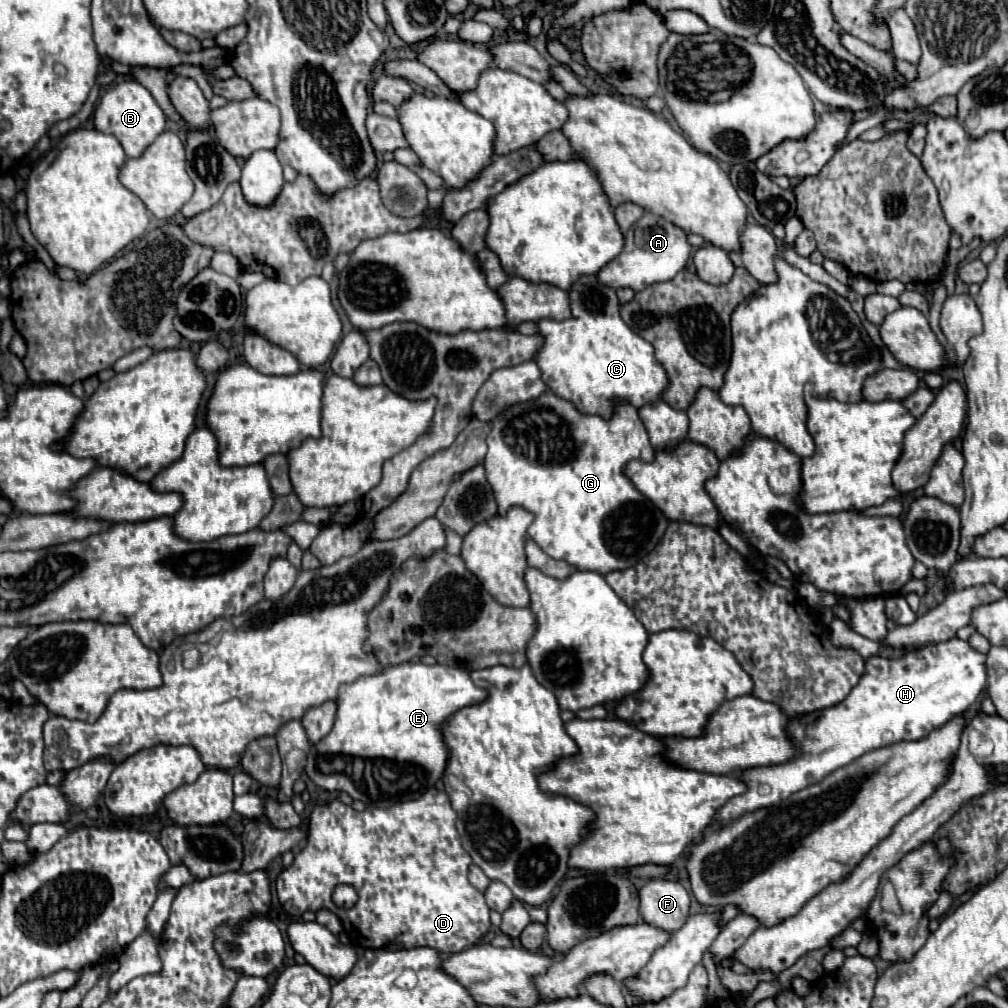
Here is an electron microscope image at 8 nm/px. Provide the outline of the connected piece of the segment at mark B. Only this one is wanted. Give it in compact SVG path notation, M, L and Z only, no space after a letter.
M125 80L113 84L103 92L103 96L97 102L93 122L97 130L113 134L121 142L127 158L139 158L145 152L145 148L165 130L167 116L145 86L141 86L135 80Z

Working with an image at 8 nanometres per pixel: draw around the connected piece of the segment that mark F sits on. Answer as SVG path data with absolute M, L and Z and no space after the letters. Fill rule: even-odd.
M649 880L639 890L641 918L663 930L679 930L689 916L689 894L679 882Z

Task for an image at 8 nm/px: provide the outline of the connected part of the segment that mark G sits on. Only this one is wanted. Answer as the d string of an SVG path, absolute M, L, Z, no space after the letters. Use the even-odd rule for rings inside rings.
M547 390L541 398L511 406L505 414L499 414L491 422L487 446L489 452L483 466L497 498L499 514L505 516L511 506L533 512L535 522L529 526L529 538L551 558L567 560L577 570L593 570L605 576L635 566L663 538L669 524L667 518L633 486L623 470L631 460L653 462L655 458L647 430L637 416L637 408L627 402L617 404L611 420L603 420L601 416L579 414L571 402Z

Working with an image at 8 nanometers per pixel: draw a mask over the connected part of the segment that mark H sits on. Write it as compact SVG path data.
M959 638L927 644L925 648L913 650L899 660L879 656L869 658L865 678L861 678L843 702L793 718L793 738L801 738L801 746L805 746L805 754L801 754L801 758L781 766L743 772L749 790L725 804L725 810L721 810L721 822L731 822L745 812L773 806L779 798L785 800L789 794L801 790L801 786L819 782L865 752L891 746L901 740L925 738L931 730L943 726L955 714L967 712L975 704L977 696L987 686L985 660L987 654L973 650L967 640Z

